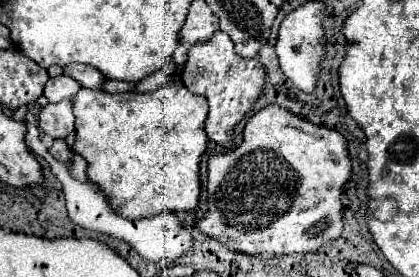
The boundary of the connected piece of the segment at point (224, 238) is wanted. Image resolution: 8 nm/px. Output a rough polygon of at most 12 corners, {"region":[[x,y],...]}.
{"region":[[270,104],[194,226],[250,256],[342,234],[342,134]]}

